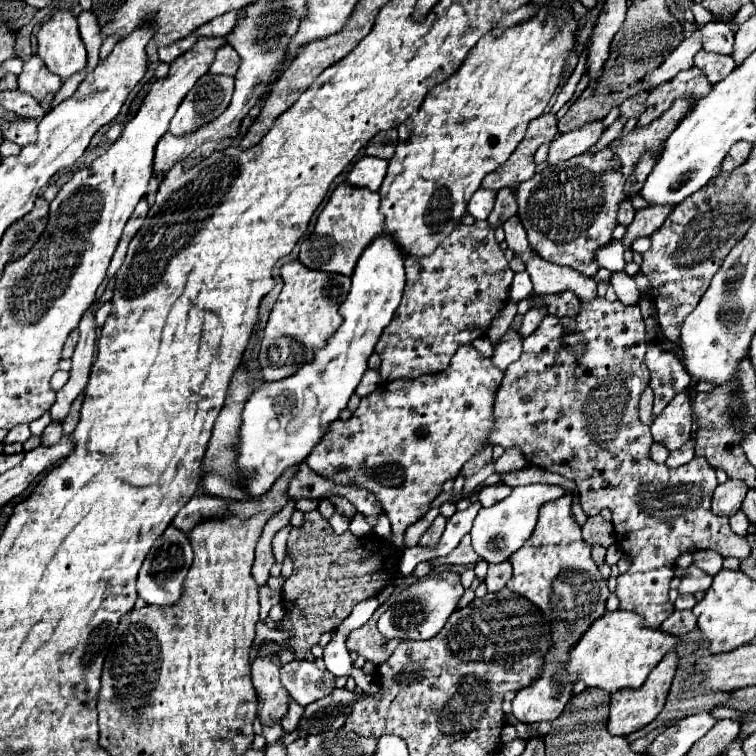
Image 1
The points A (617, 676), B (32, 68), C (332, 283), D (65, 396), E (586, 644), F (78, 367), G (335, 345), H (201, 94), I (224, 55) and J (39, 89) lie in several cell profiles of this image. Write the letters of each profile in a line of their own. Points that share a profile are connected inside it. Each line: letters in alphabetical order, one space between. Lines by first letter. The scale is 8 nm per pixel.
A E
B J
C
D F
G
H
I

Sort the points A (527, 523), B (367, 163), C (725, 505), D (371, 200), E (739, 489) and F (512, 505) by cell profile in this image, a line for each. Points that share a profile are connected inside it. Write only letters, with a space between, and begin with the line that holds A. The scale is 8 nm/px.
A F
B
C E
D

